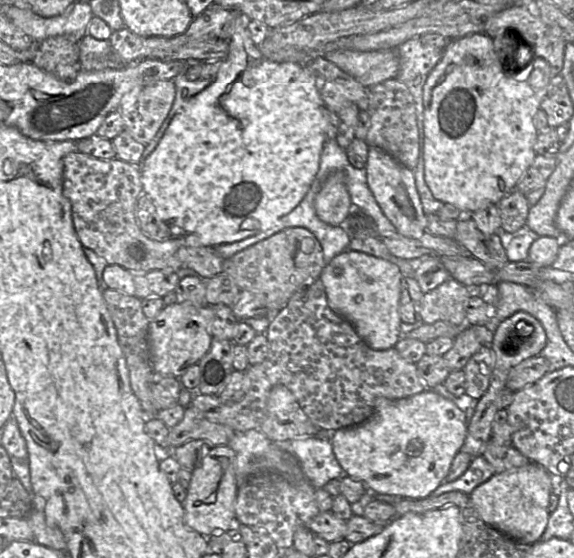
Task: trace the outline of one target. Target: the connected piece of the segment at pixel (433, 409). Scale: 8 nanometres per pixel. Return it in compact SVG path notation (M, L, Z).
M427 388L407 398L378 397L369 418L358 425L336 430L331 443L333 452L347 475L361 481L367 490L404 499L425 499L445 482L453 459L465 442L467 431L465 412L432 388Z

